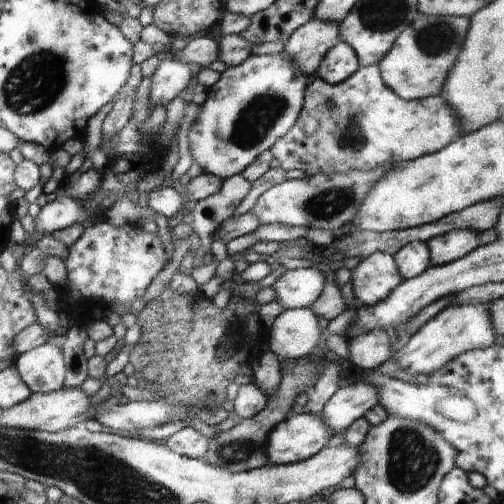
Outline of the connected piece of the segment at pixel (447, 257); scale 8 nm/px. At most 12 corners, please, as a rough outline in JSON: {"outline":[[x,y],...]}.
{"outline":[[452,230],[426,242],[430,263],[446,265],[480,245],[474,230]]}

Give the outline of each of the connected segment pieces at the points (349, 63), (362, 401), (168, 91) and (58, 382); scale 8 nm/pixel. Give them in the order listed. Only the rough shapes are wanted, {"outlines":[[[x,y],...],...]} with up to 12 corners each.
{"outlines":[[[340,41],[328,50],[317,74],[328,84],[347,80],[361,65]],[[363,379],[339,388],[321,413],[334,435],[380,402]],[[165,54],[151,77],[151,108],[186,95],[193,67]],[[50,343],[16,357],[31,393],[63,389],[62,350]]]}

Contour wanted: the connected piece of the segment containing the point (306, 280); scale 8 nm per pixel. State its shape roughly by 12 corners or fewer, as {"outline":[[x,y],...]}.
{"outline":[[318,268],[287,270],[273,285],[284,309],[309,308],[326,275]]}

